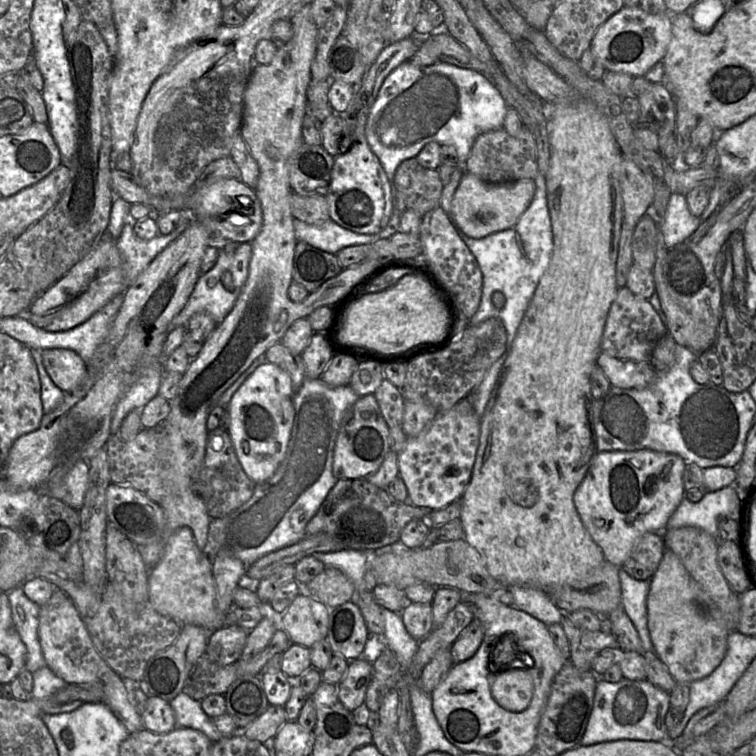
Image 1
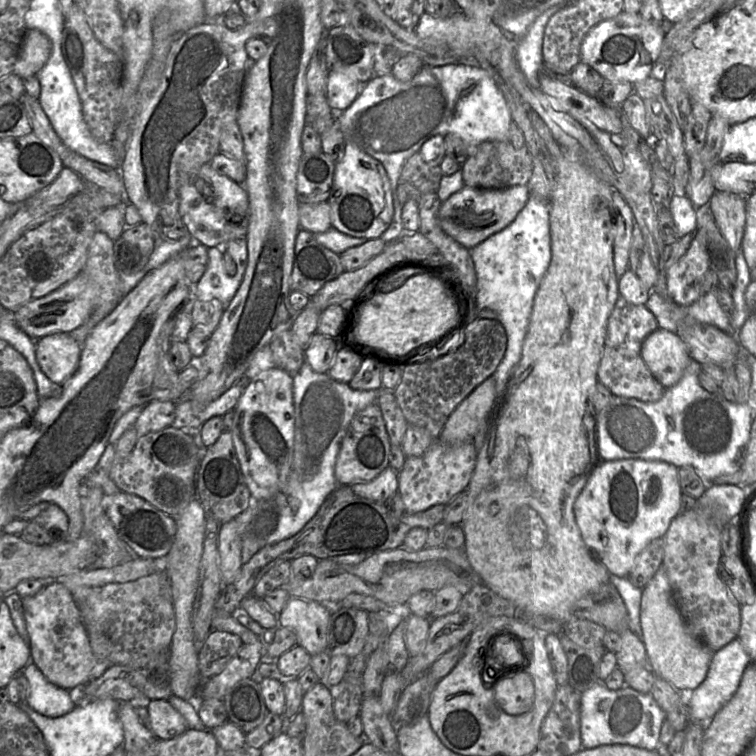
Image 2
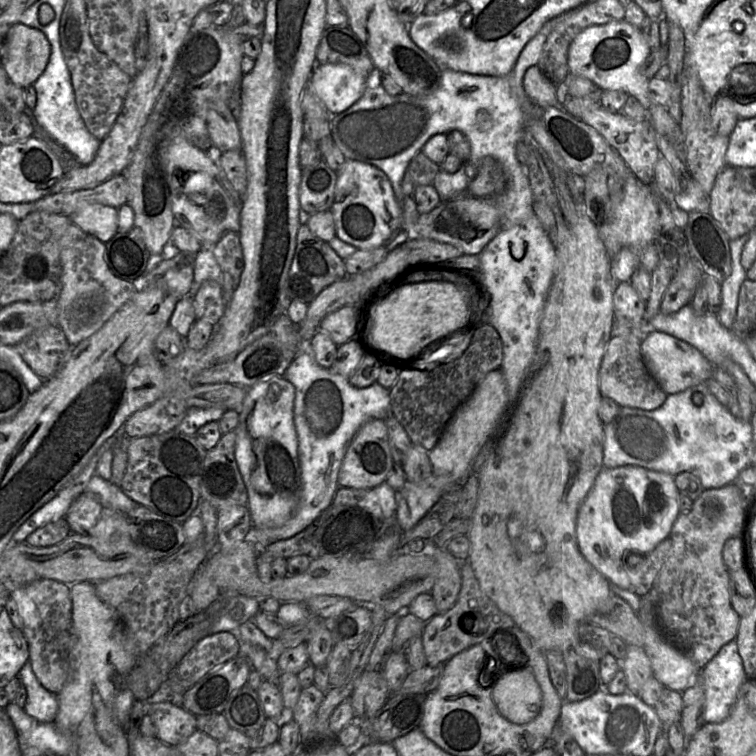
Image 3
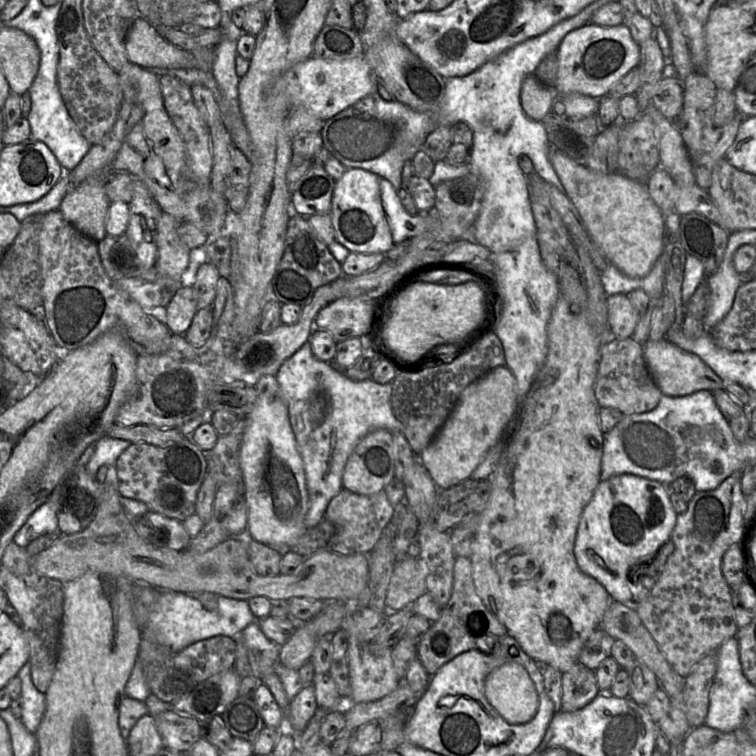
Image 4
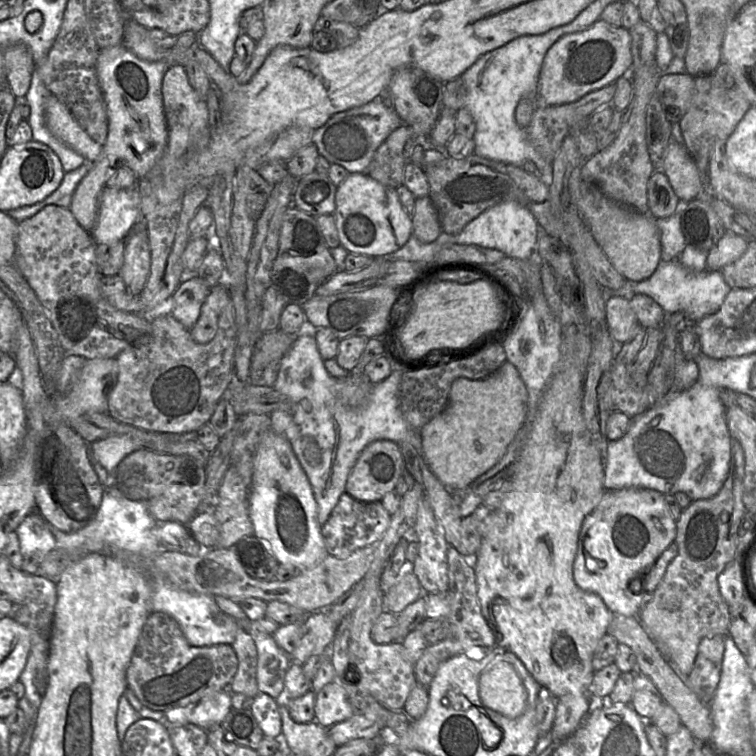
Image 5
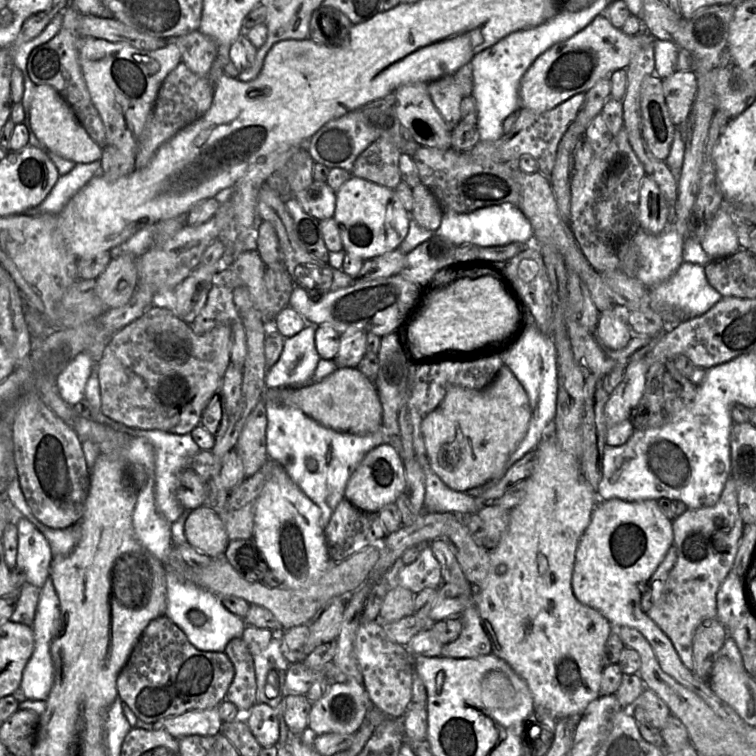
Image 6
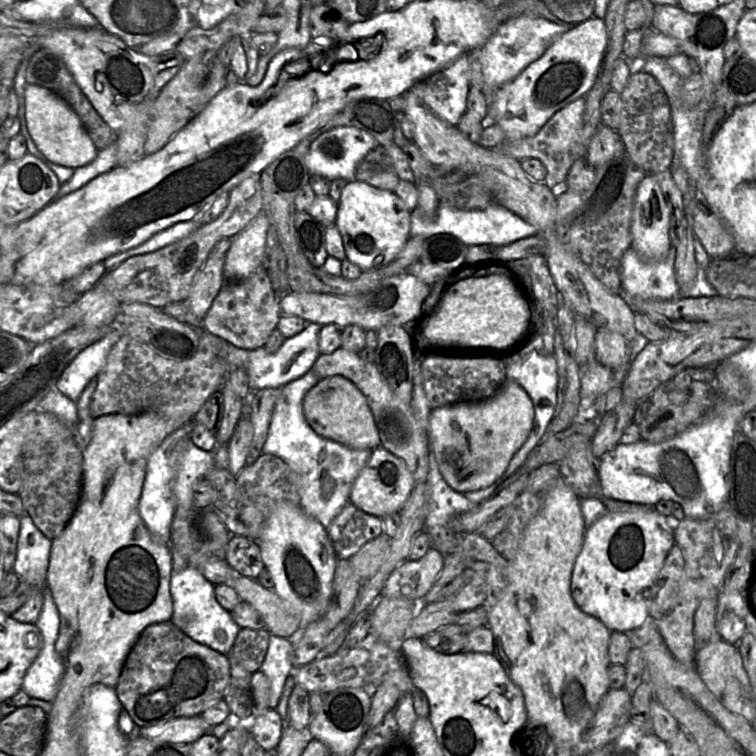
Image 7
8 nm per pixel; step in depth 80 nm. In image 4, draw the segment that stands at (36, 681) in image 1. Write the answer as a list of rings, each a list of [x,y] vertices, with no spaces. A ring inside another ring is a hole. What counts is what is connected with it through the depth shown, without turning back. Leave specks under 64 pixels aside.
[[[28,662],[23,665],[16,675],[20,678],[22,683],[21,697],[22,697],[22,717],[21,721],[25,725],[28,731],[35,733],[40,725],[40,722],[43,718],[45,709],[46,709],[46,698],[45,693],[40,692],[35,685],[33,684],[31,678],[31,665]]]

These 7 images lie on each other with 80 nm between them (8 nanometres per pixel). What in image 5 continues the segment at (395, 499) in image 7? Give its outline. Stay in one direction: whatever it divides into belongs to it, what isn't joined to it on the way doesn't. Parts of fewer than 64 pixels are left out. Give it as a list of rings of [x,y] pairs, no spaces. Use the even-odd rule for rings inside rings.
[[[384,439],[373,441],[358,456],[348,475],[345,492],[360,502],[381,501],[386,493],[395,489],[403,469],[403,457],[396,442]]]

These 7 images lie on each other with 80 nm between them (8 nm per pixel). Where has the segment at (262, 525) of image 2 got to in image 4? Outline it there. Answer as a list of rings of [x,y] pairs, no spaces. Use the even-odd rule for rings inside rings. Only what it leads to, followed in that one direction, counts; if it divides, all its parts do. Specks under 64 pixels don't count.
[[[307,341],[276,374],[304,464],[309,493],[307,528],[320,523],[330,501],[343,489],[345,465],[360,440],[377,429],[402,432],[402,424],[391,407],[392,384],[379,384],[371,379],[353,381],[345,376],[345,371],[334,360],[329,364],[317,359]]]

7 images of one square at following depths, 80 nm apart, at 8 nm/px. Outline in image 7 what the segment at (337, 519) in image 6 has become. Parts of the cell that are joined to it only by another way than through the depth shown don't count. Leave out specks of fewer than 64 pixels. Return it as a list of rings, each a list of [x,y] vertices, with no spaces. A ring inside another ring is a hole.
[[[349,502],[333,519],[327,532],[337,558],[350,559],[363,545],[383,533],[383,521]]]

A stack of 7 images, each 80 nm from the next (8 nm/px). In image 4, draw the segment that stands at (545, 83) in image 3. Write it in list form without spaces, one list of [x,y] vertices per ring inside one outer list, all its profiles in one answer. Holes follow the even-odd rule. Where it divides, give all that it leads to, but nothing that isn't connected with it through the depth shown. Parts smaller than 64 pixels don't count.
[[[535,73],[527,75],[521,85],[520,101],[525,115],[540,121],[552,112],[555,91],[553,86],[542,83]]]

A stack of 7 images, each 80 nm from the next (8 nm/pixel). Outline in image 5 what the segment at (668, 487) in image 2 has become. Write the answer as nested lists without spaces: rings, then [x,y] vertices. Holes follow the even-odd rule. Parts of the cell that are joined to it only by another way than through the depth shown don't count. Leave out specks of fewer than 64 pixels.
[[[651,489],[605,491],[598,505],[582,524],[573,565],[574,580],[582,590],[599,595],[613,614],[639,618],[643,599],[647,594],[641,592],[641,581],[637,578],[647,574],[660,555],[675,542],[677,520],[671,517],[664,498],[664,494]]]

